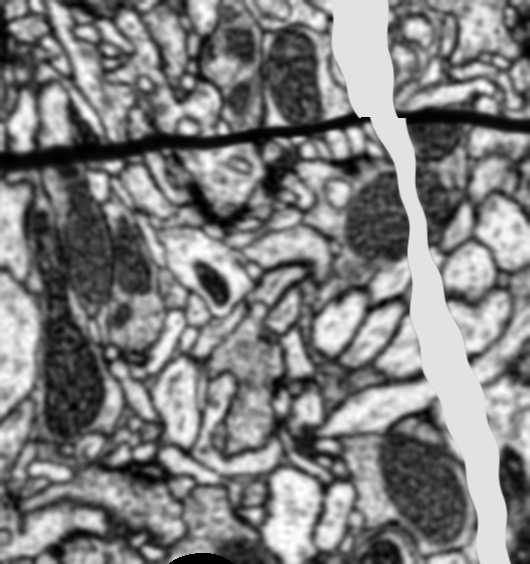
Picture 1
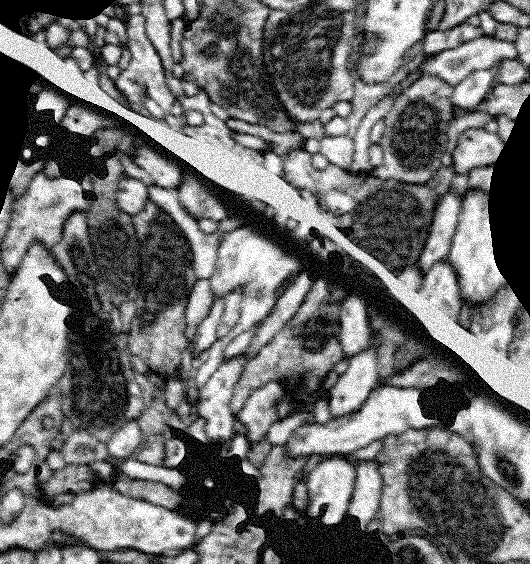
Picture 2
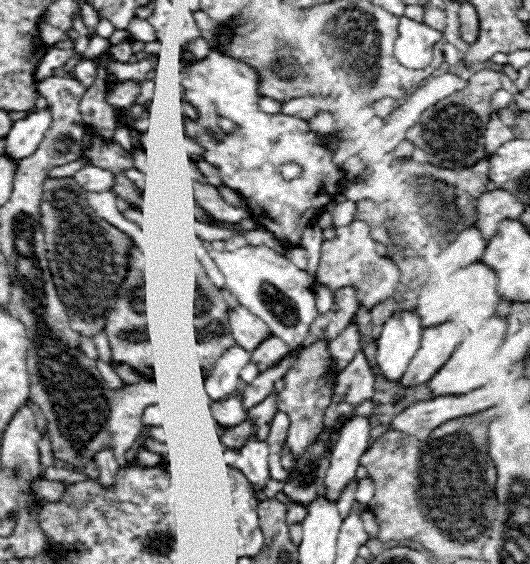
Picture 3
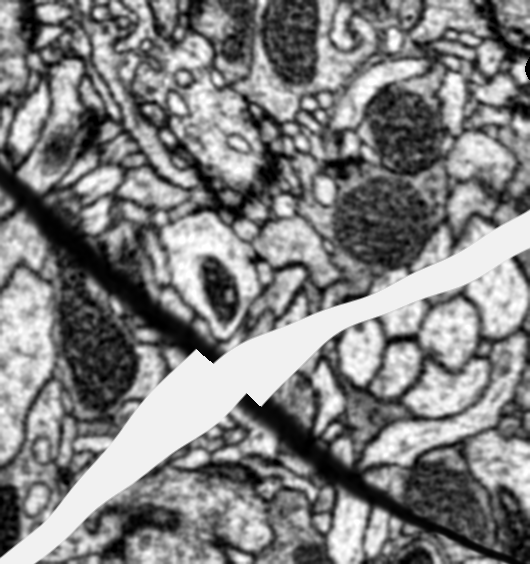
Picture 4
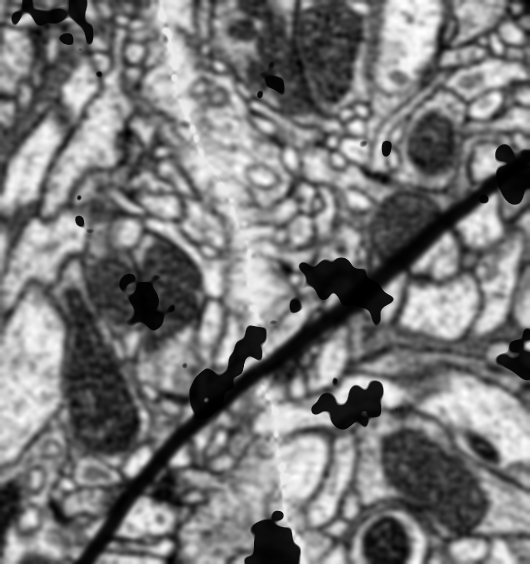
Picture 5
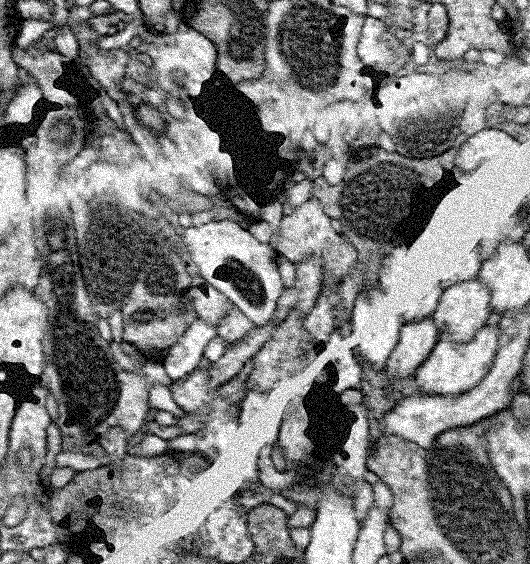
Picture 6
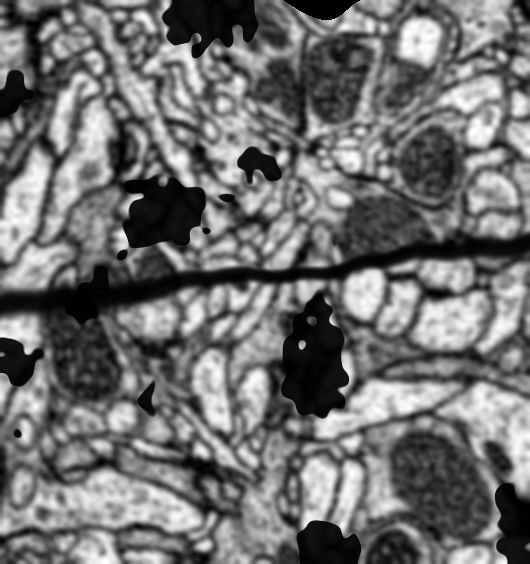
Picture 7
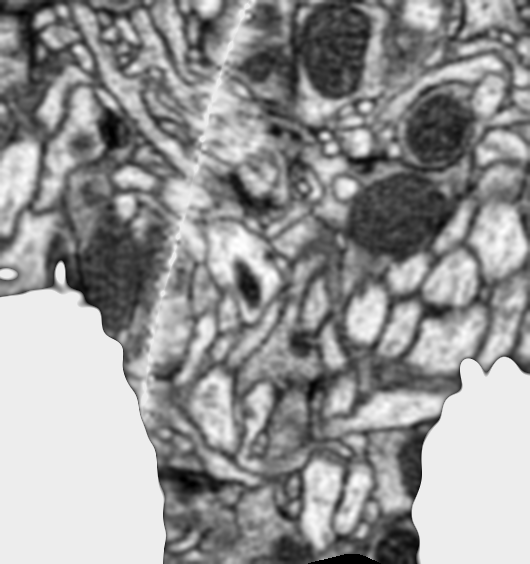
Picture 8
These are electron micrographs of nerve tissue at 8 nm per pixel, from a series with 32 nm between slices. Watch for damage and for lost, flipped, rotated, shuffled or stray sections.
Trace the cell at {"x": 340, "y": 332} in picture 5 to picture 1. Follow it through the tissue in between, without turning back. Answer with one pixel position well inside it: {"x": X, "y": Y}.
{"x": 308, "y": 411}

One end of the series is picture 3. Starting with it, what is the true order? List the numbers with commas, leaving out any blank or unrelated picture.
3, 6, 4, 1, 8, 7, 2, 5

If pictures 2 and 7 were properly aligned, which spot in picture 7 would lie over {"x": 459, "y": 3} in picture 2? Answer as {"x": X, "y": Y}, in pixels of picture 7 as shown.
{"x": 473, "y": 31}

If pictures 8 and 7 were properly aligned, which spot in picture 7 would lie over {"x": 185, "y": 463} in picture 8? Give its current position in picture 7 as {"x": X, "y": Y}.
{"x": 193, "y": 448}

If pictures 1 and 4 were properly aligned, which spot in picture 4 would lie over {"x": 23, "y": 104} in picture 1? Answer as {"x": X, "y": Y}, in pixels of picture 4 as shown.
{"x": 40, "y": 87}

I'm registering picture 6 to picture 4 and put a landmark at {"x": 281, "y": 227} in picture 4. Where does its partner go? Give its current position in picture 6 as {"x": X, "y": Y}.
{"x": 293, "y": 218}

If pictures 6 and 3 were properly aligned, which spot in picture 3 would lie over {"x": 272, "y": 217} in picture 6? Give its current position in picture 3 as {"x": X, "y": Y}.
{"x": 310, "y": 242}

